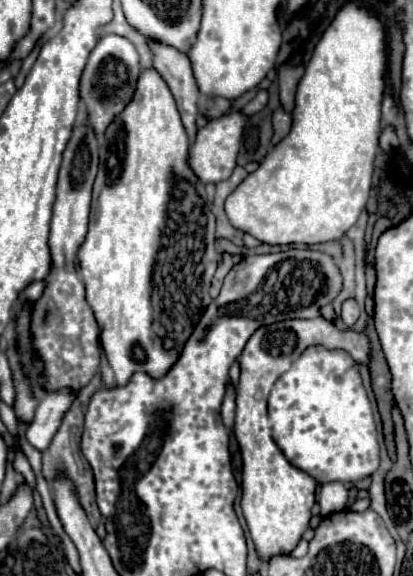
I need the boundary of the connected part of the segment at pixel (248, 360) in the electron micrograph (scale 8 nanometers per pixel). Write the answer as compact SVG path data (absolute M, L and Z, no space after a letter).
M313 318L313 320L283 320L283 322L275 322L269 326L261 326L253 332L253 336L249 338L243 354L239 356L239 364L241 364L241 380L237 386L237 416L235 416L235 438L239 442L241 448L241 456L243 456L243 498L241 498L241 508L243 508L243 516L249 528L249 534L257 546L257 552L263 560L269 560L271 556L277 554L289 554L297 542L301 540L301 534L307 530L309 526L309 518L311 518L311 506L315 504L315 488L317 482L311 474L295 468L281 452L281 448L275 444L271 432L269 432L269 422L265 420L267 414L267 398L271 394L271 388L275 384L275 380L279 378L281 372L285 372L309 346L323 346L327 350L345 350L349 352L357 362L363 362L367 366L369 362L369 338L365 334L357 334L353 330L339 330L337 326L329 324L323 318Z

